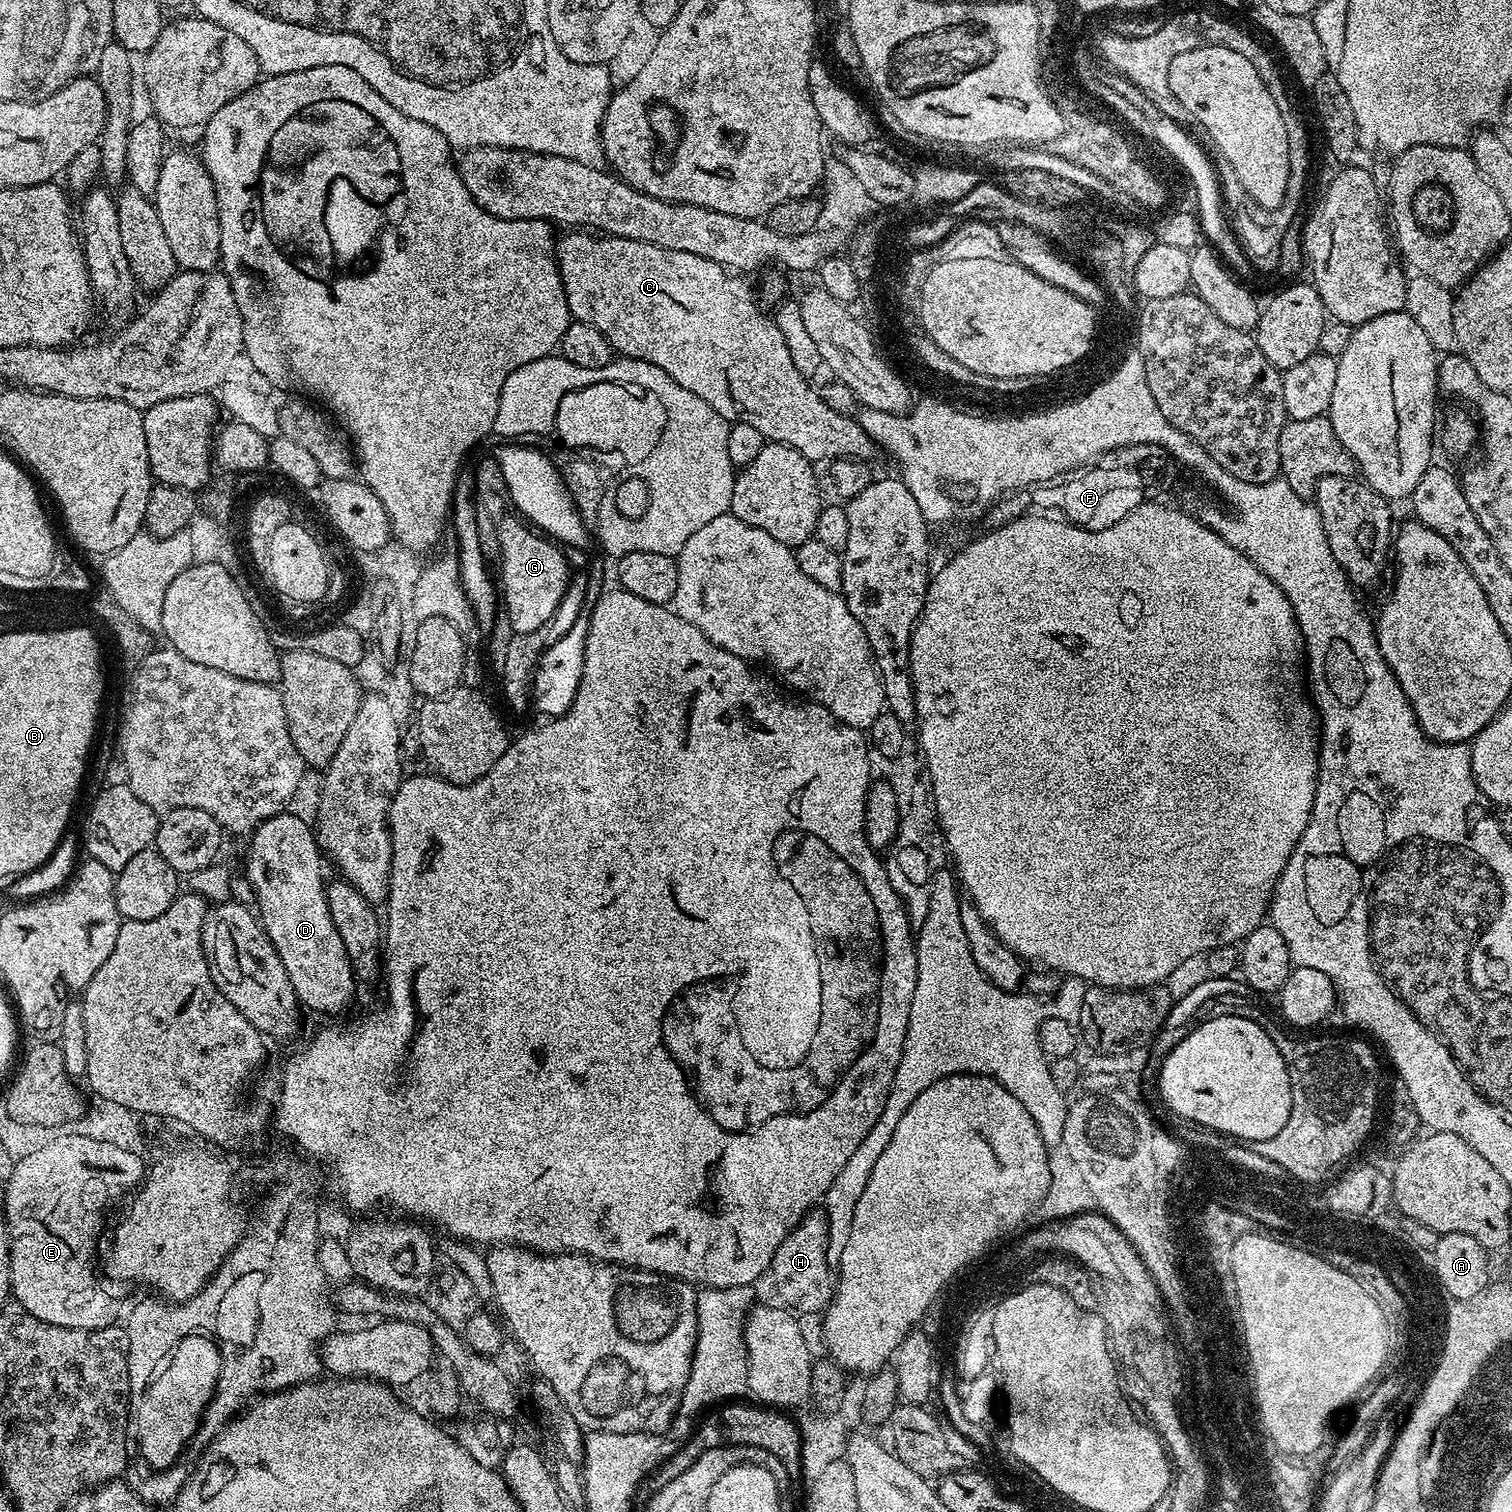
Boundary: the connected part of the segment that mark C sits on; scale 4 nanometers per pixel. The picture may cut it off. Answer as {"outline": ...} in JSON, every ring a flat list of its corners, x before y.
{"outline":[[588,230,569,232,572,233,565,240,561,239,558,244,560,277,566,294,569,317,578,322,586,322,586,326,594,326,594,330,602,330,602,334,610,342,613,353,629,360,641,360,650,362,650,366,658,366,658,370,666,373,670,378,674,378,674,382,678,382,678,386,686,386,686,390,690,390,690,394,698,394,698,398,702,398,702,402,714,406,714,410,718,410,718,414,722,414,724,420,754,426,754,430,758,430,758,434,762,434,765,441,790,446,794,450,798,450,798,454,802,454,807,460,813,462,847,459,871,461,874,445,866,430,860,425,859,419,846,414,838,414,838,410,830,410,830,406,826,406,826,402,822,402,819,391,808,385,810,384,809,377,803,376,795,369,794,360,790,358,790,350,787,349,781,330,776,325,775,319,763,312,763,310,765,311,763,307,756,308,757,301,754,299,753,289,751,292,747,282,744,281,747,279,733,274,718,262,710,262,710,258,698,258,698,254,686,254,682,250,666,250,646,242,634,242,630,238,618,238,603,234,595,236]]}

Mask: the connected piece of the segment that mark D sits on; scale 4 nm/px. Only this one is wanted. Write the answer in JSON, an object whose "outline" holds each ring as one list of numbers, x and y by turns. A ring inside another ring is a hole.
{"outline":[[283,811,262,821,251,833,250,839,252,841,248,844,244,872,248,875,249,886,256,891,256,904,260,907,259,922,282,960,300,1004,305,1009,313,1008,316,1012,332,1016,328,1018,336,1018,339,1012,344,1012,351,1006,357,985,354,983,352,963,348,961,346,946,342,946,342,938,330,918,326,879,324,880,324,872,320,869,322,851,317,845,313,825]]}

